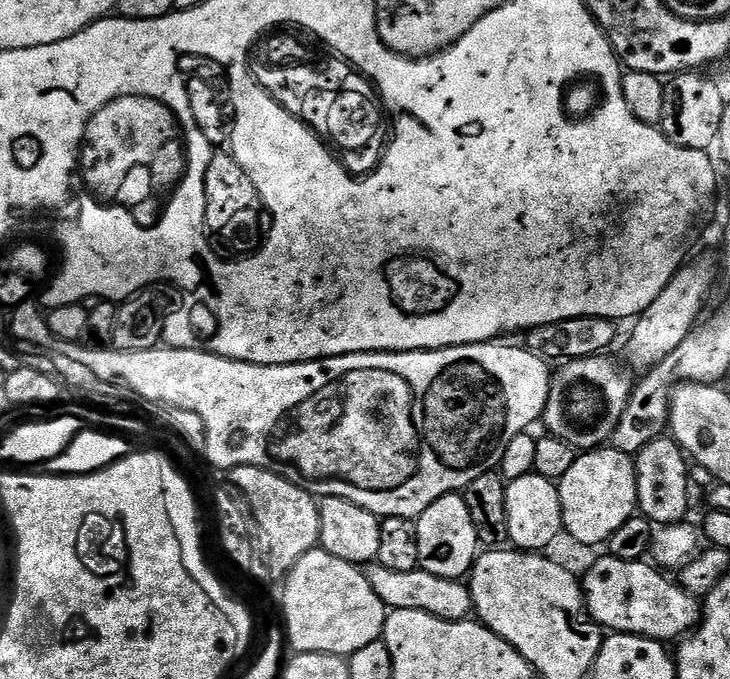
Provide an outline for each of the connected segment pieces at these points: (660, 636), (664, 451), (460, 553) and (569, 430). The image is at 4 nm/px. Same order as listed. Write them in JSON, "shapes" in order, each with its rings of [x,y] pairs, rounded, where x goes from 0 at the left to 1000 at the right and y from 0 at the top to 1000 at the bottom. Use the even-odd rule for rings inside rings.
{"shapes":[[[[832,816],[823,817],[823,825],[816,825],[805,837],[805,844],[797,848],[797,865],[800,867],[800,890],[805,894],[805,903],[811,906],[811,915],[822,920],[823,926],[832,928],[834,932],[842,934],[845,931],[856,931],[864,937],[884,937],[892,943],[901,943],[905,946],[930,944],[933,940],[944,935],[958,919],[962,906],[962,890],[955,879],[947,878],[941,869],[936,866],[925,853],[914,854],[911,844],[903,835],[895,834],[892,829],[882,825],[853,825],[852,822],[841,822]]],[[[904,644],[871,667],[867,683],[871,692],[871,738],[875,756],[899,775],[933,770],[941,761],[938,758],[945,742],[945,689],[932,655],[919,644]]],[[[621,728],[596,736],[570,766],[570,779],[574,835],[581,842],[627,856],[634,856],[645,844],[659,798],[649,781],[649,763],[644,763],[644,751],[638,751],[634,729]]],[[[823,521],[804,524],[796,530],[781,530],[768,535],[758,546],[756,567],[751,576],[751,591],[742,614],[744,635],[749,641],[764,645],[790,663],[815,663],[837,649],[841,633],[847,627],[847,616],[852,616],[858,604],[858,592],[866,579],[868,560],[864,560],[836,526],[837,523]]]]}

